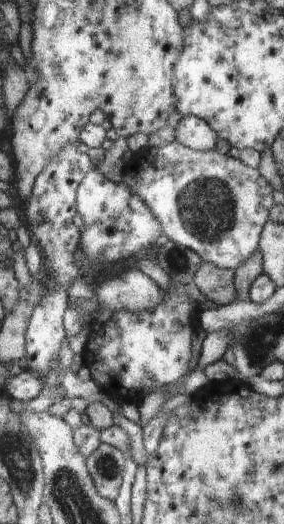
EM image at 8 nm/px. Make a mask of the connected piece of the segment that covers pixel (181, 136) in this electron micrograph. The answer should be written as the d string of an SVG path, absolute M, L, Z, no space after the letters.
M184 115L176 129L176 138L185 146L202 150L215 150L219 135L212 123L195 115Z

